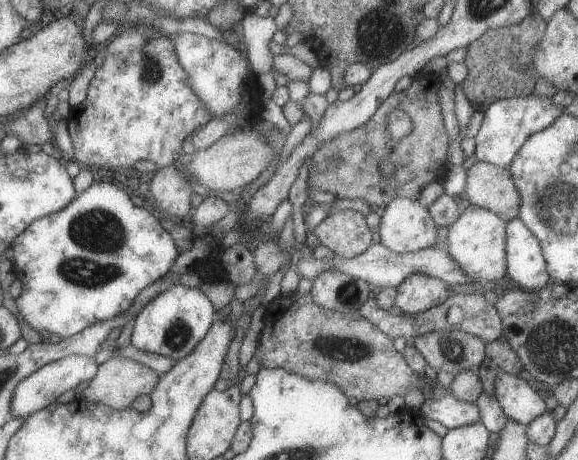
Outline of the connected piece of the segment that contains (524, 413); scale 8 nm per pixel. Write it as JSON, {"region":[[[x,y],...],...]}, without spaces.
{"region":[[[498,372],[494,384],[493,395],[506,418],[527,426],[547,412],[540,391],[520,377]]]}

